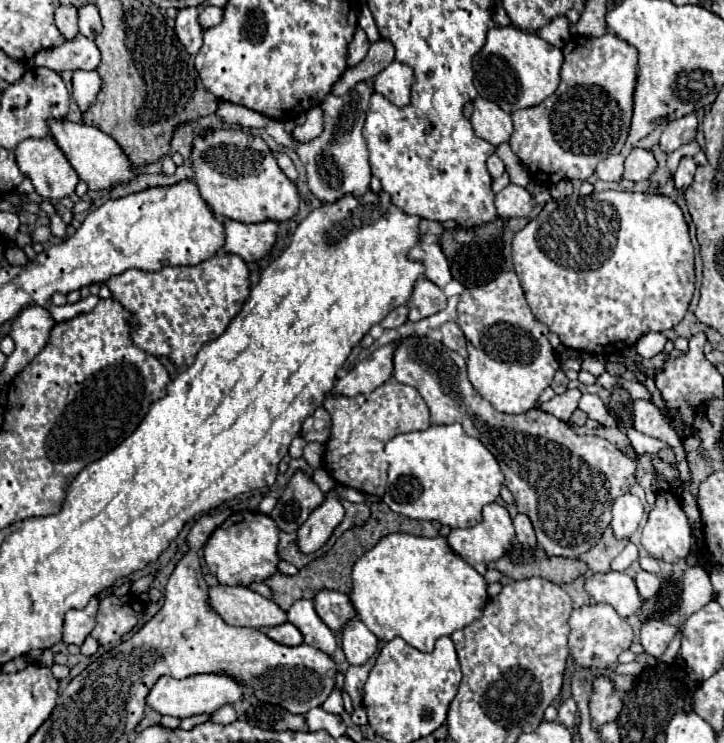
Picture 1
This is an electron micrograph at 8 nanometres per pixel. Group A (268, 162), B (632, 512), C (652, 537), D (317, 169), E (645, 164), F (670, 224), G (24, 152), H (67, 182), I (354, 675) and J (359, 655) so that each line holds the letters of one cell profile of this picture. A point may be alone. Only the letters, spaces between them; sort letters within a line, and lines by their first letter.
A
B
C
D
E
F
G H
I
J

